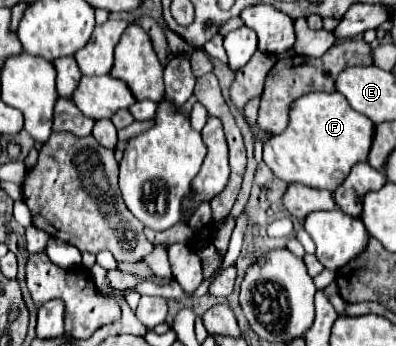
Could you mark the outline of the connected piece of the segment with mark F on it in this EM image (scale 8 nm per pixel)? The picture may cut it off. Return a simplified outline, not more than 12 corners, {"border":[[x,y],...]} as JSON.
{"border":[[338,94],[290,106],[264,162],[284,182],[336,190],[374,124]]}

